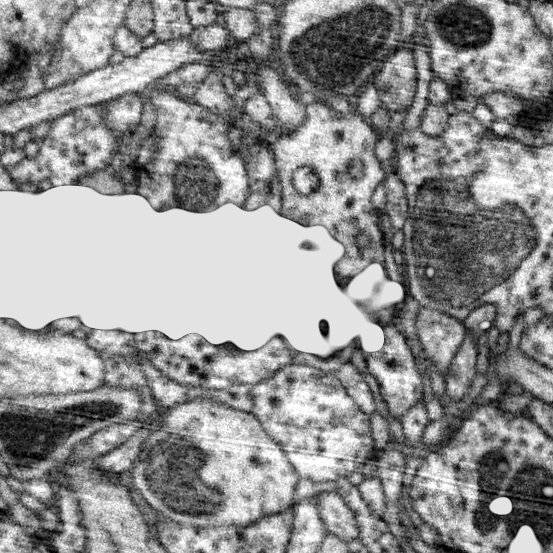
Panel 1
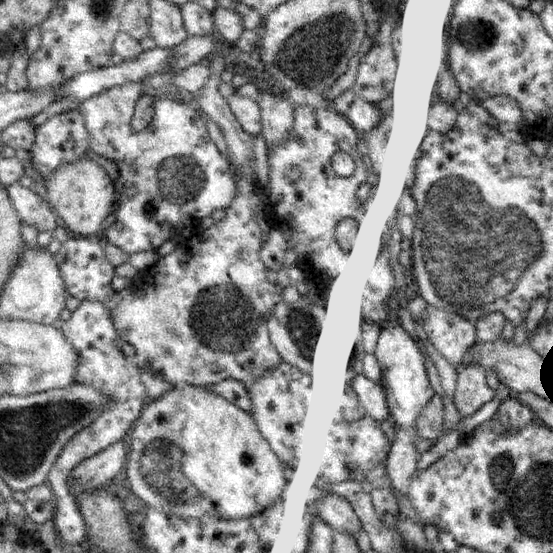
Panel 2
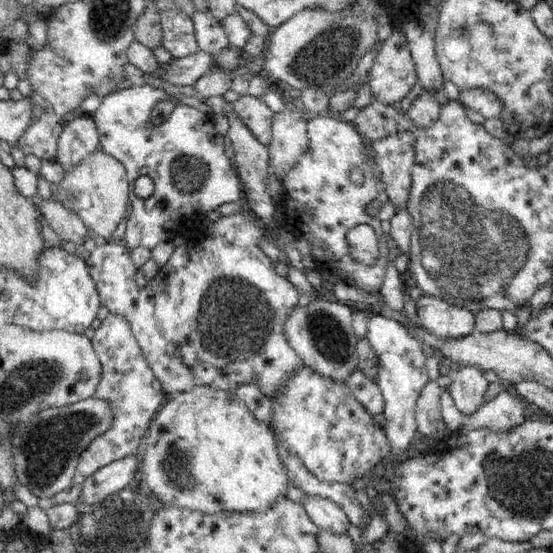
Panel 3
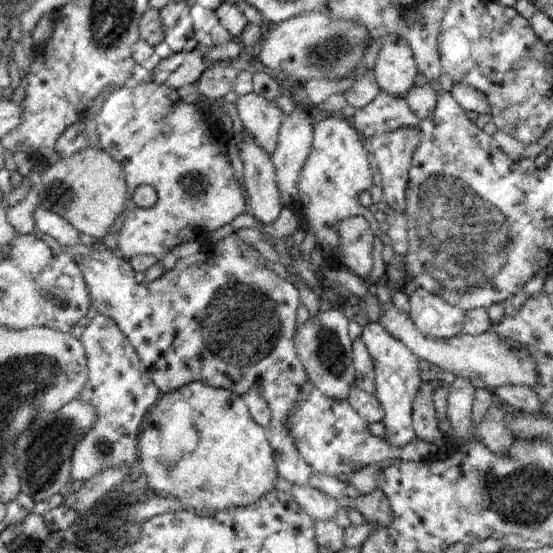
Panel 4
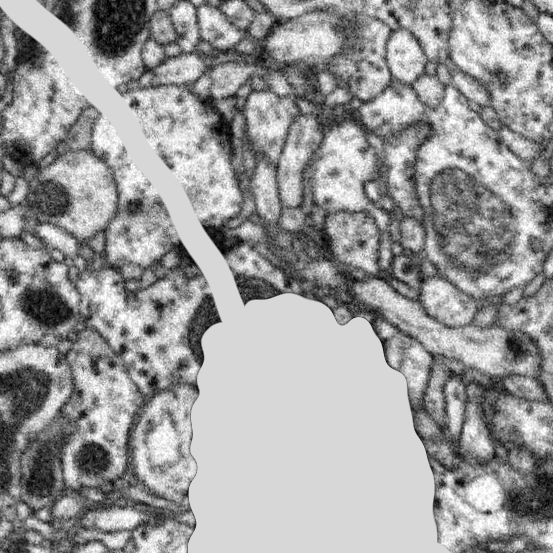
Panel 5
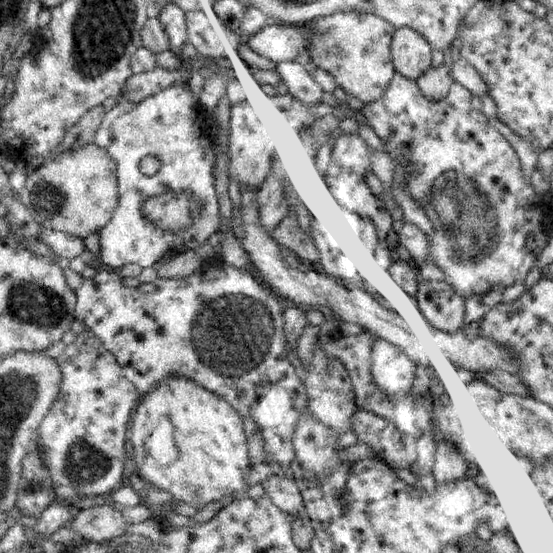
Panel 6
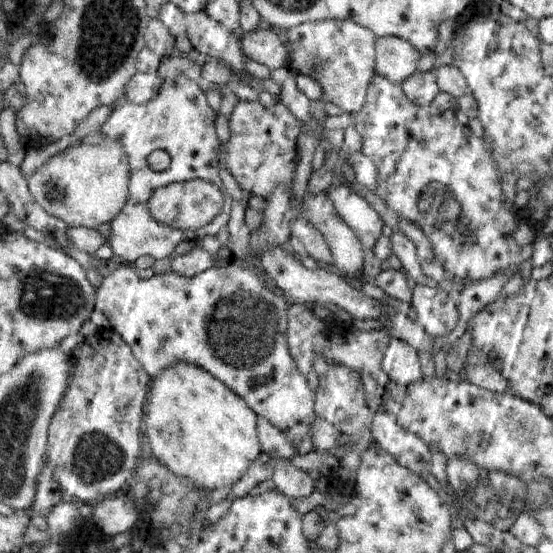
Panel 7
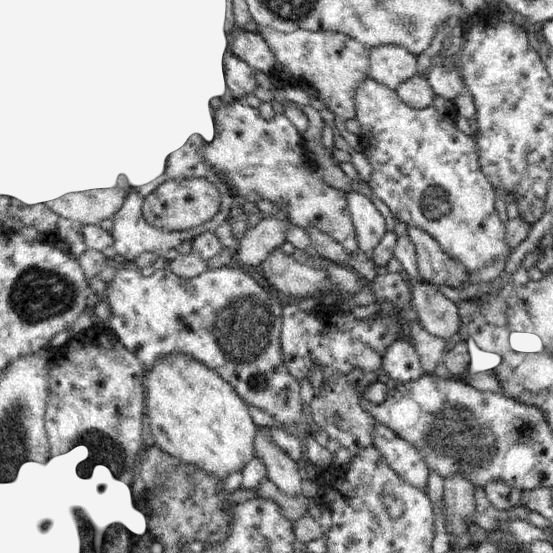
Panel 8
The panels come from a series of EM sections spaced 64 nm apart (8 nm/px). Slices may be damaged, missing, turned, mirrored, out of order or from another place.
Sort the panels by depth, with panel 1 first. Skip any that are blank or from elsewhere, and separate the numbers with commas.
1, 2, 3, 4, 5, 6, 7, 8

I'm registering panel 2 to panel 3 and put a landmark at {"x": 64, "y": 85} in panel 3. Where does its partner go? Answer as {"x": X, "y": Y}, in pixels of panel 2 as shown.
{"x": 52, "y": 81}

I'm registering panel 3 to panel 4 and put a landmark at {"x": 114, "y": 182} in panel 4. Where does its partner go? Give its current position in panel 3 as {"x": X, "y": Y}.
{"x": 118, "y": 179}

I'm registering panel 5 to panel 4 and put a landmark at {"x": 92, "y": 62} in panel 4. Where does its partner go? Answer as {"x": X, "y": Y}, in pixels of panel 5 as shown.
{"x": 101, "y": 56}

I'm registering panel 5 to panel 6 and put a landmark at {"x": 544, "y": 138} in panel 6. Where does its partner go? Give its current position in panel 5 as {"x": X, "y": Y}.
{"x": 541, "y": 141}

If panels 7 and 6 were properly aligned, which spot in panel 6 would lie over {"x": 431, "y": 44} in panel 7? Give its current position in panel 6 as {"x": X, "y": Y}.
{"x": 444, "y": 36}

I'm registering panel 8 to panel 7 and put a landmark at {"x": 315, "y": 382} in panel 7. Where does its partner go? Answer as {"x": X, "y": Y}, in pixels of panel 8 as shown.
{"x": 309, "y": 382}

